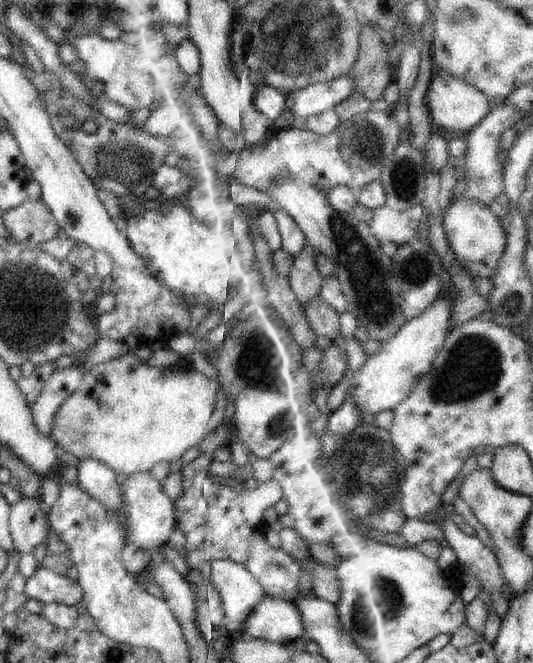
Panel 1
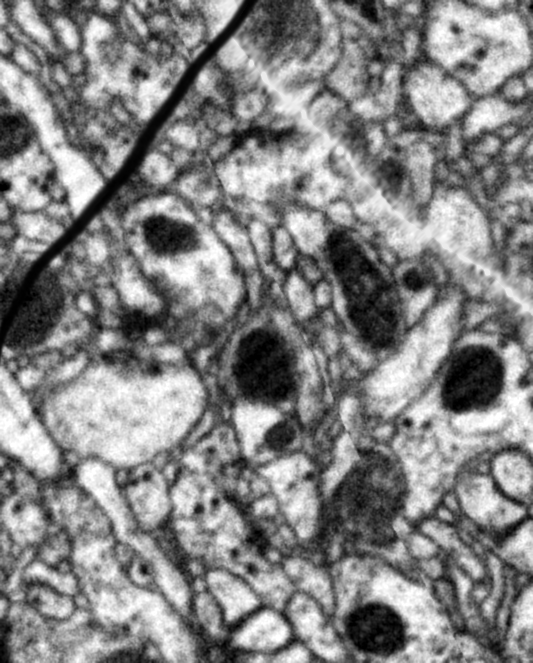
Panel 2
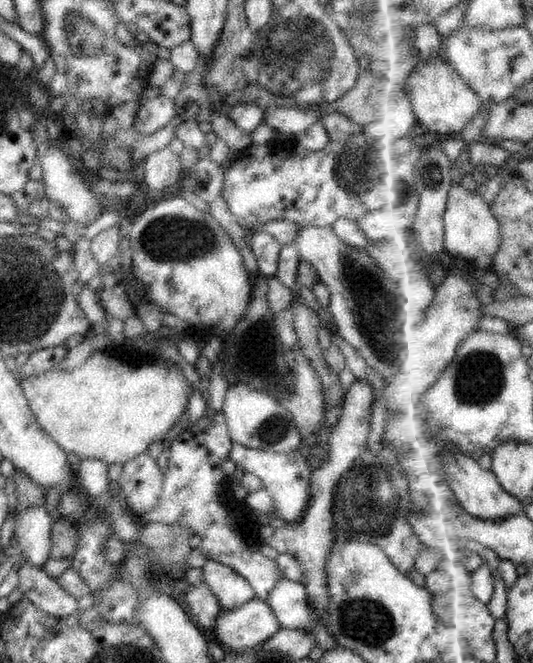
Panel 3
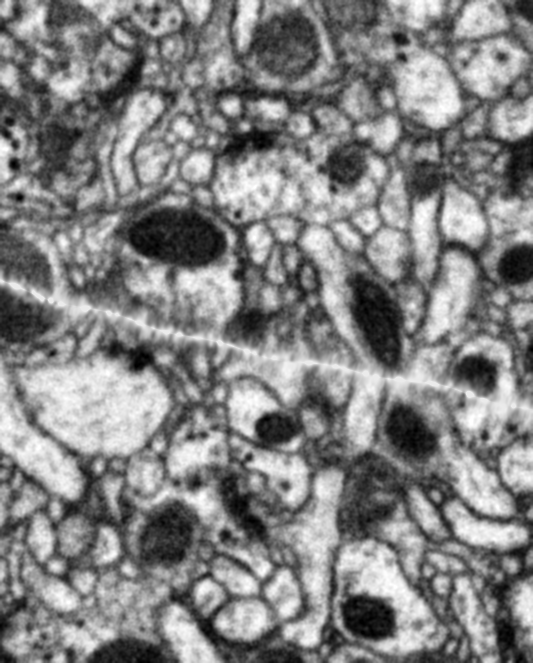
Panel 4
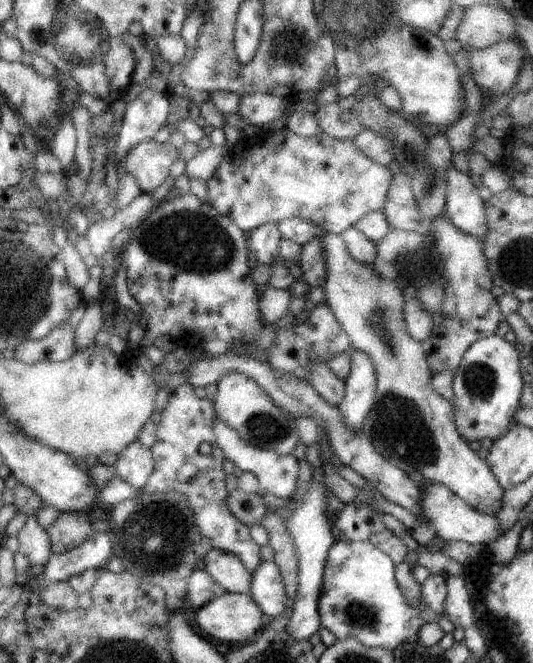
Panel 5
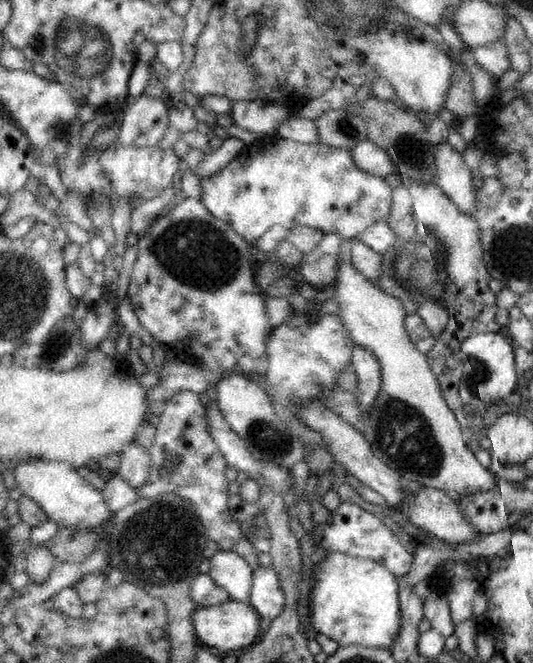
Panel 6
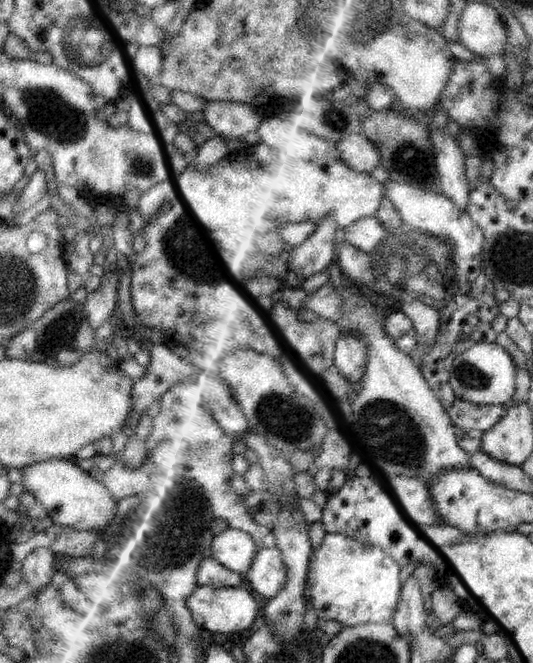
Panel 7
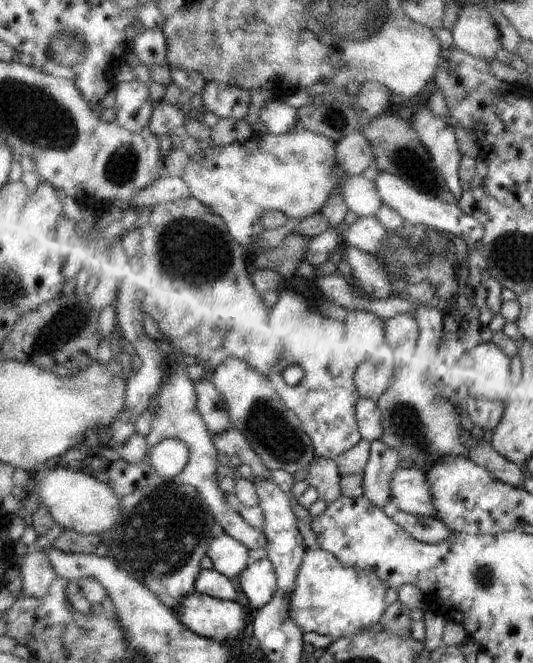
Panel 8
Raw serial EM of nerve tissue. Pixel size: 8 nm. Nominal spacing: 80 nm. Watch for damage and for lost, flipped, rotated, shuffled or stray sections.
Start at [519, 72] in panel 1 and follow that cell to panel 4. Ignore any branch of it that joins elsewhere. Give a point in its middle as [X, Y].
[487, 68]

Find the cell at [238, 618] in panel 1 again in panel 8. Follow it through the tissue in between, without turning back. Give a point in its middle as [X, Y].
[229, 557]

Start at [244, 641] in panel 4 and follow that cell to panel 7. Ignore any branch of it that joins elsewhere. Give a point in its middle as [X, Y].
[218, 611]

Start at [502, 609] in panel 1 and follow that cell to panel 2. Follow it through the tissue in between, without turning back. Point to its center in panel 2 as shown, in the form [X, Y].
[445, 535]

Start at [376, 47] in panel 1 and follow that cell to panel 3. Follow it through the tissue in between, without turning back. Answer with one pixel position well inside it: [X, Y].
[364, 104]

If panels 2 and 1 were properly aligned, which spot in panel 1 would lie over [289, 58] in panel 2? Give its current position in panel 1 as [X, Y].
[307, 61]

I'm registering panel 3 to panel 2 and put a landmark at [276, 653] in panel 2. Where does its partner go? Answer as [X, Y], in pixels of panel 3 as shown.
[273, 647]

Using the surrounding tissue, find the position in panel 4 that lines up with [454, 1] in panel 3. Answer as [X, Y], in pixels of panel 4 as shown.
[449, 4]

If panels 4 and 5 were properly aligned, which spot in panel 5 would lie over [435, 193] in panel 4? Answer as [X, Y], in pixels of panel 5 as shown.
[441, 195]

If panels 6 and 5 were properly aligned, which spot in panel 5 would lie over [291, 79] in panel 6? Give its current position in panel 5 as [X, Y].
[288, 71]

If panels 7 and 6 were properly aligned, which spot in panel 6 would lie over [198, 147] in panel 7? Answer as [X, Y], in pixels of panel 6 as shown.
[215, 142]

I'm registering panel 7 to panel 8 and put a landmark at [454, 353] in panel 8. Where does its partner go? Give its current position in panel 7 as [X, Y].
[454, 352]

